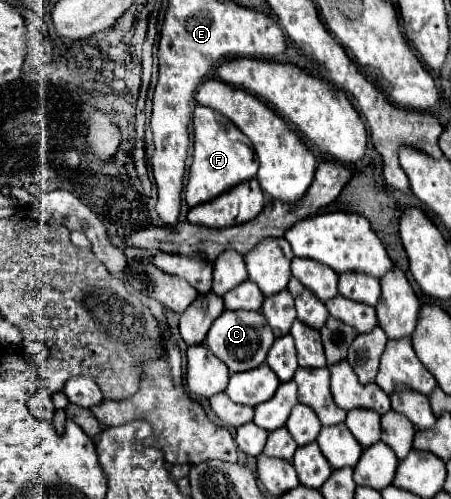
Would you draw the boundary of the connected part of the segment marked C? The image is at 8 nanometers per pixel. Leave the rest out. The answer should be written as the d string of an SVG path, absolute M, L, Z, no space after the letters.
M224 310L212 324L204 344L214 352L214 356L218 356L228 370L234 372L246 372L252 368L258 368L260 364L264 364L266 354L270 350L274 342L274 334L268 328L268 322L264 320L262 312L248 312L248 310Z

